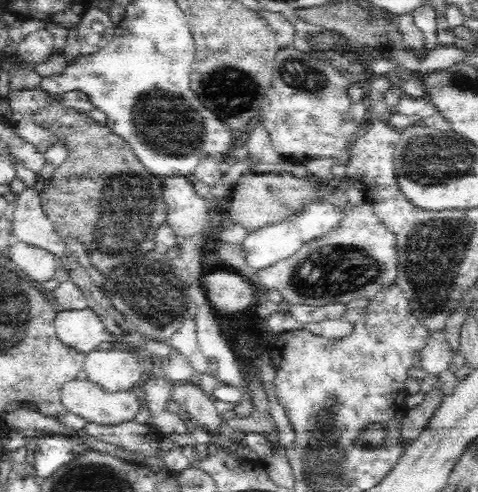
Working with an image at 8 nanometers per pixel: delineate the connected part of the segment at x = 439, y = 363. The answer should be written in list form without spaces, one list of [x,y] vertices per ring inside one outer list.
[[[440,330],[434,336],[429,336],[427,343],[419,350],[420,368],[429,376],[436,376],[449,370],[453,356],[445,339],[445,331]]]

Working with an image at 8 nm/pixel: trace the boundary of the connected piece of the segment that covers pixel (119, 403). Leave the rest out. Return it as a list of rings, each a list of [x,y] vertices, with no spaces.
[[[88,379],[68,382],[64,386],[60,398],[68,412],[77,414],[89,423],[100,424],[100,426],[116,426],[134,421],[136,416],[140,414],[140,410],[145,408],[143,395],[139,388],[109,392]]]

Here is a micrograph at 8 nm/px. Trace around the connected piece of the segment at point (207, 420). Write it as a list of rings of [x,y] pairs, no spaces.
[[[190,382],[172,384],[172,388],[171,399],[181,405],[183,416],[190,425],[201,427],[211,434],[218,433],[224,422],[214,407],[212,396]]]

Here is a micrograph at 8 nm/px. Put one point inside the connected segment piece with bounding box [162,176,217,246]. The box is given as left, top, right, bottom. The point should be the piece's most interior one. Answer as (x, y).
(188, 214)

